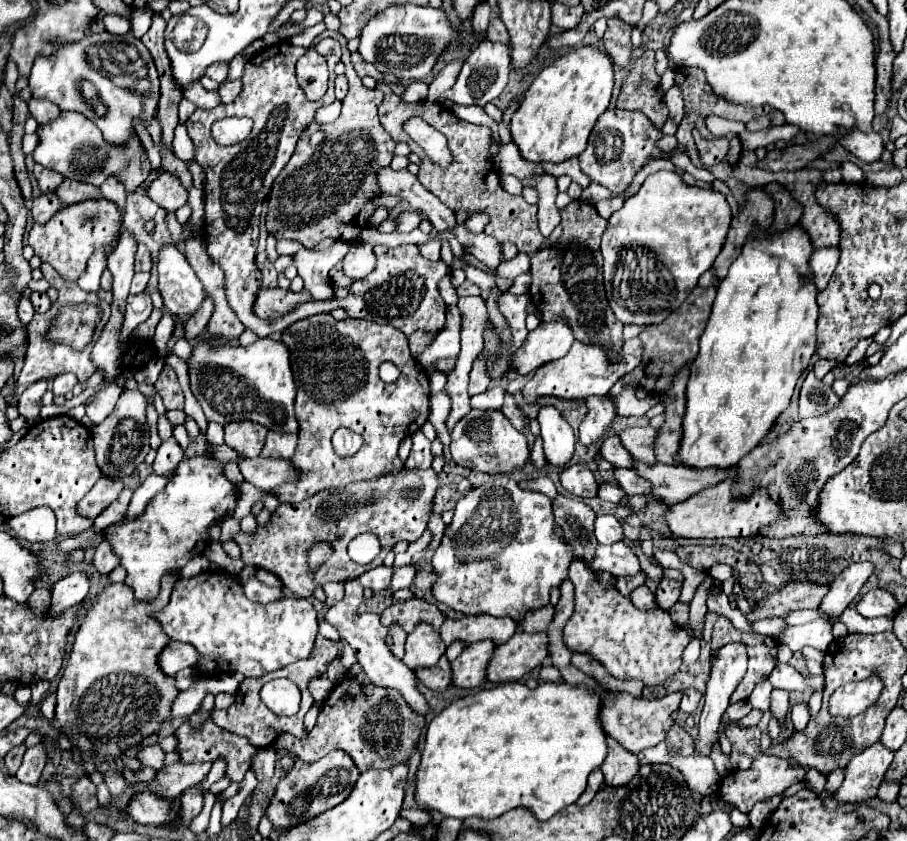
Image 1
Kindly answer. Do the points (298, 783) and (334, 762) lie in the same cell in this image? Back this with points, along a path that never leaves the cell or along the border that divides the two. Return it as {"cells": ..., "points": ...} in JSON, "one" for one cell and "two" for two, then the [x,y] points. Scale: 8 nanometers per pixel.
{"cells":"one","points":[[318,772]]}

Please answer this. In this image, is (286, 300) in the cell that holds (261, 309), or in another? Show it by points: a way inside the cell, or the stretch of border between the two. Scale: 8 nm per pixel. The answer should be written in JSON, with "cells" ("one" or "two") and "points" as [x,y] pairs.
{"cells":"one","points":[[282,306]]}

